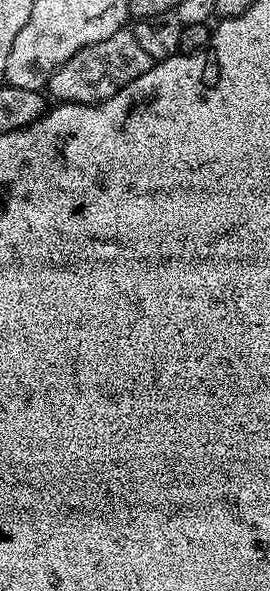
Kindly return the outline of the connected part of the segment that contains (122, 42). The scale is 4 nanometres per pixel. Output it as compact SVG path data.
M122 30L111 34L111 38L103 38L103 42L83 46L71 58L67 58L67 62L63 62L63 66L51 74L47 92L54 101L62 104L102 104L107 98L119 94L123 86L135 82L135 78L143 78L154 63L151 54L147 54L140 48L139 42L135 42L133 31Z

